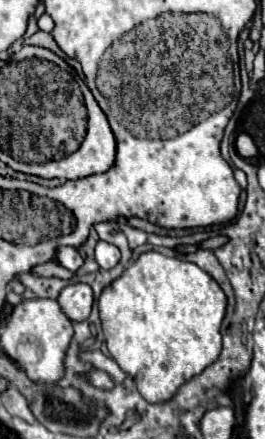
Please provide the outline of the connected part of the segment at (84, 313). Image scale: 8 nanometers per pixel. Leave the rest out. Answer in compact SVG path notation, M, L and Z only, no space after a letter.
M70 284L60 292L58 302L70 320L86 320L94 304L94 292L88 284Z

